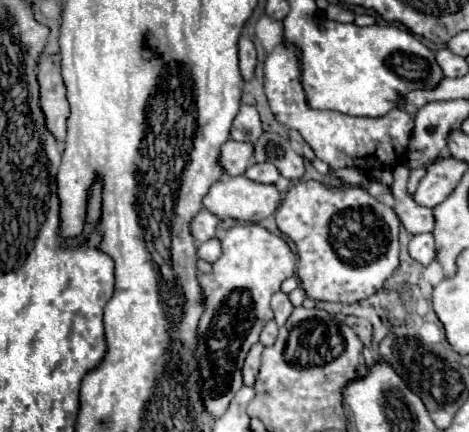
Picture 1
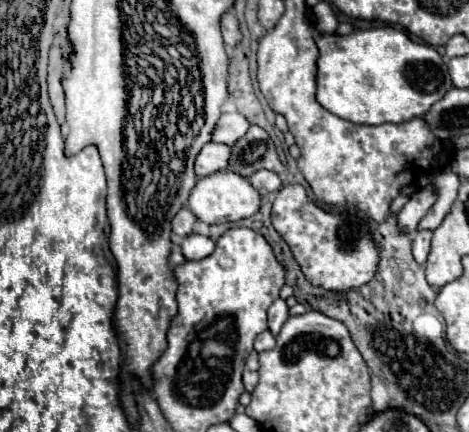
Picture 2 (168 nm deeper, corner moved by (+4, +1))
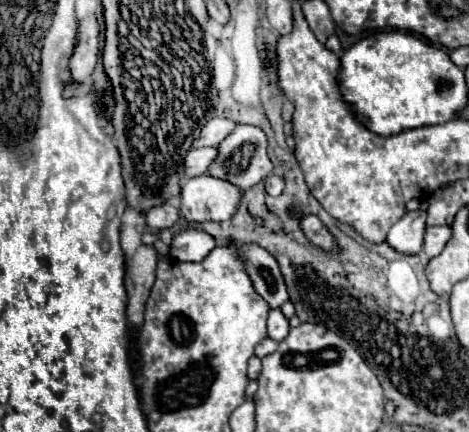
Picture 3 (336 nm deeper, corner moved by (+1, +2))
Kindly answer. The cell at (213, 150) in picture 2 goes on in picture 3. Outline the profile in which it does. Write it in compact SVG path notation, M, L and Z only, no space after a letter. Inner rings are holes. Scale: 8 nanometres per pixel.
M195 148L187 152L187 158L183 162L185 176L201 176L207 172L209 164L215 160L217 150L215 148Z

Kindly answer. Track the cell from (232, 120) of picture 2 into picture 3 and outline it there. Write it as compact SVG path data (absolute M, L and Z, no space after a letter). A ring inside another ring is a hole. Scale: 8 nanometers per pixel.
M211 118L211 122L207 122L203 126L203 130L199 132L199 138L191 144L191 148L201 148L201 146L219 146L221 140L231 134L231 130L235 128L235 122L227 120L227 118Z

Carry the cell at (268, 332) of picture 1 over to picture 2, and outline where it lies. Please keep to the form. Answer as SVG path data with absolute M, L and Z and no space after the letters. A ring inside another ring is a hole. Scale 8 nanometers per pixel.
M266 329L266 331L262 331L262 333L256 337L256 341L254 341L254 349L256 349L258 353L262 353L262 351L272 349L272 347L274 347L274 343L276 343L274 335Z

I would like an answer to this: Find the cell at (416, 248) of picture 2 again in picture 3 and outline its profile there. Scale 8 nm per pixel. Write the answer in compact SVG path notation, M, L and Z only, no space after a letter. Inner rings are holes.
M429 226L425 230L425 244L423 244L425 254L429 258L435 258L445 248L449 238L451 238L451 228L449 226Z

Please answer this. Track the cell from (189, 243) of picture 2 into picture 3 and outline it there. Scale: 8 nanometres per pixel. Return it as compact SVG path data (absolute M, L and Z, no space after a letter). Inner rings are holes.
M189 228L173 238L169 246L169 256L179 262L201 262L213 248L215 248L213 236L209 236L203 230Z

